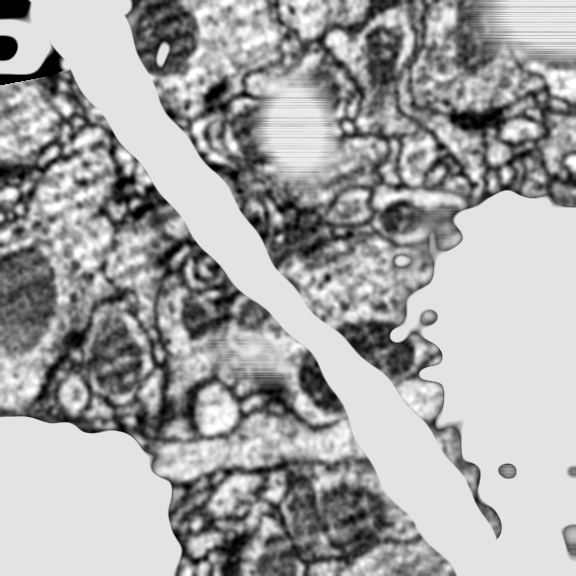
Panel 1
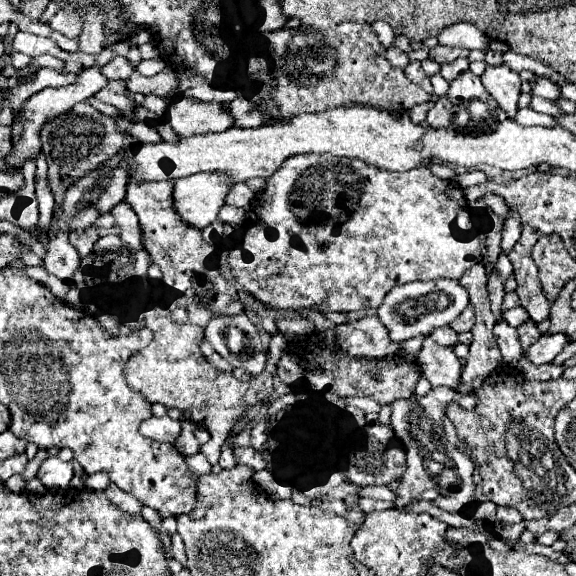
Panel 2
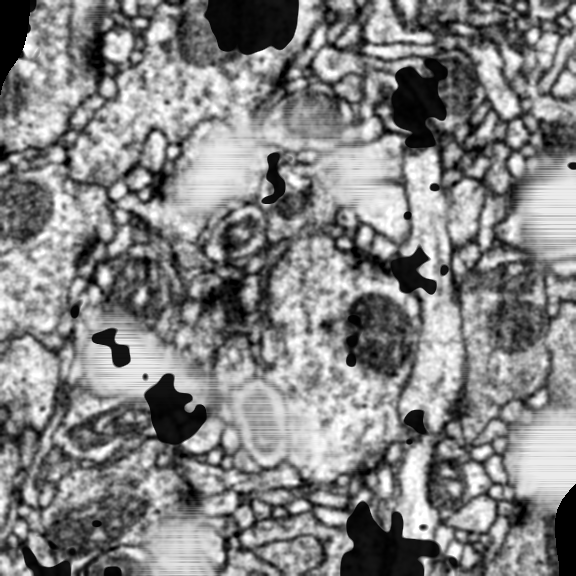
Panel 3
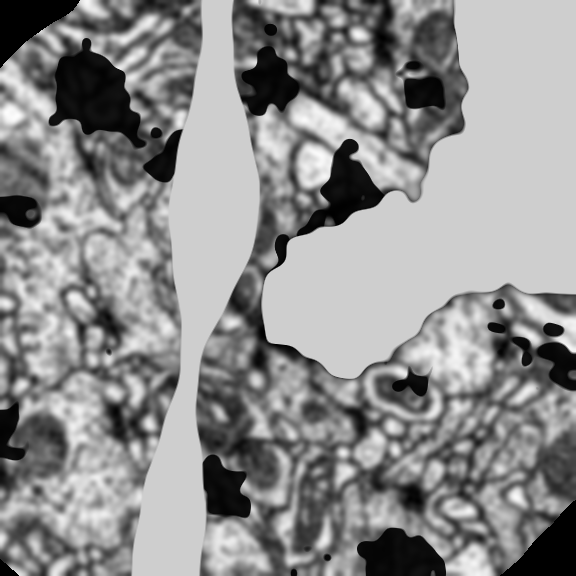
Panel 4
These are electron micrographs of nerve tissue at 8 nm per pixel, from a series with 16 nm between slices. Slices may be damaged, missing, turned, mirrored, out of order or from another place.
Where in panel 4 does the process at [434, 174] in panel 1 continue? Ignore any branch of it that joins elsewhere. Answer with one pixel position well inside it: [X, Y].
[393, 428]

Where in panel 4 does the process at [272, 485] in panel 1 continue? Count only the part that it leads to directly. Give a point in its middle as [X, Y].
[395, 134]

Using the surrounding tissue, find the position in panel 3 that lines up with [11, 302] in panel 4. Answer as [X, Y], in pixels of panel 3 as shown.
[113, 92]

